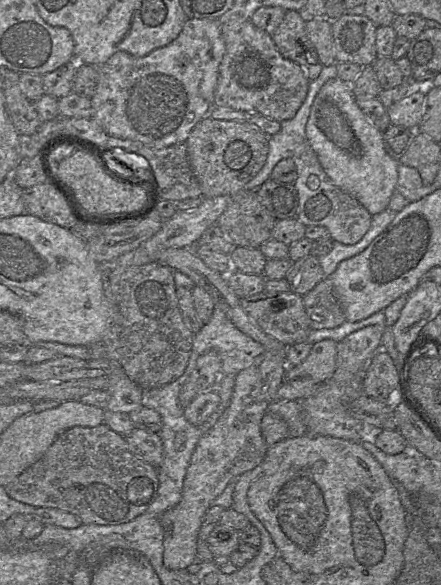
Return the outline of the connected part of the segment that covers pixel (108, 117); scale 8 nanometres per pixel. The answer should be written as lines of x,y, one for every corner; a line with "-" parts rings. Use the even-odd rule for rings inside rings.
187,19
178,37
144,57
117,52
98,66
98,83
91,99
93,118
109,135
138,140
153,148
185,143
194,126
214,107
219,66
225,55
220,19

